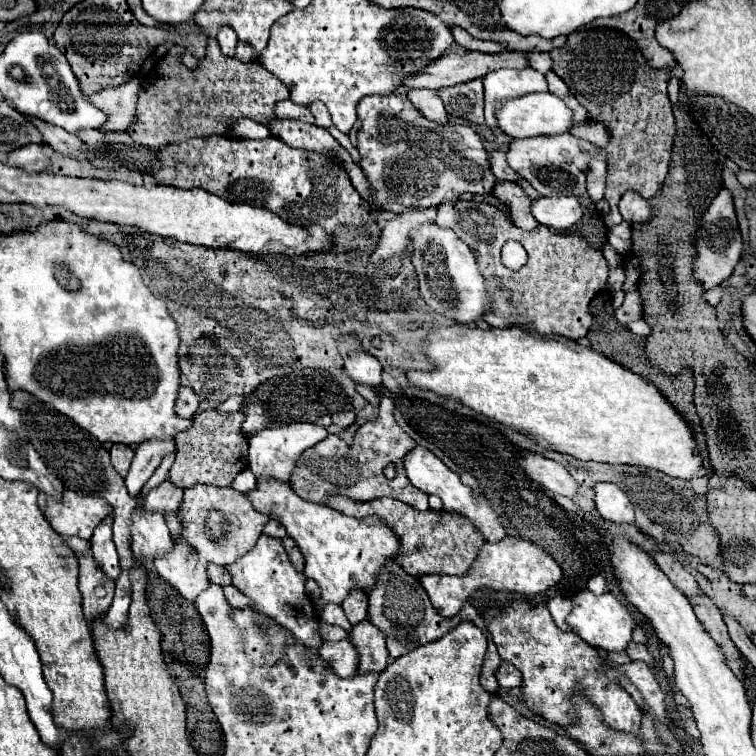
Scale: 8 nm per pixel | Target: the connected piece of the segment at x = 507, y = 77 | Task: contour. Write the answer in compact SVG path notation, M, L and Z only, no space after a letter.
M534 68L524 70L492 70L484 76L484 96L486 96L486 124L488 128L496 130L496 118L494 108L510 98L518 98L532 92L546 92L548 82L544 74L540 74Z

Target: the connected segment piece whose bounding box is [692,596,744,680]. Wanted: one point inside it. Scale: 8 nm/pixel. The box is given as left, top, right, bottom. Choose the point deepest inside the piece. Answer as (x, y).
(707, 612)

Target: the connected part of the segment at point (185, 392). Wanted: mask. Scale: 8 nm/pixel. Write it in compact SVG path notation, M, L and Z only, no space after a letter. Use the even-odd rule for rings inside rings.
M180 386L178 398L176 398L176 414L180 418L192 418L196 414L196 410L198 410L198 404L200 404L198 394L192 388Z

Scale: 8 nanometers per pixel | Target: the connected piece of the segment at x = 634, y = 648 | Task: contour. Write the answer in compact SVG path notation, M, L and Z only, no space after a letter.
M630 642L628 648L626 648L626 654L628 654L632 660L644 660L646 664L652 664L652 654L648 652L648 648L646 648L644 644L634 644L634 642Z

